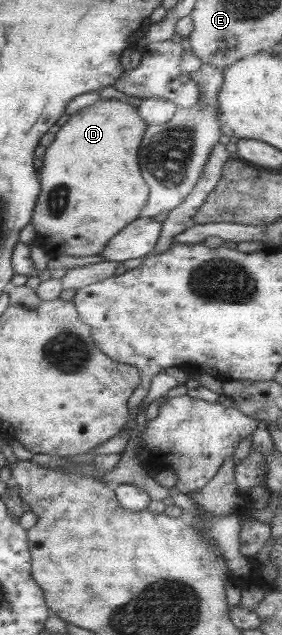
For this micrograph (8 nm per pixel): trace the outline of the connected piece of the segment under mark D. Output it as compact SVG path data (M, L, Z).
M98 99L91 106L81 108L75 114L60 126L59 130L55 132L53 141L45 148L42 154L42 165L38 173L38 182L40 185L38 196L31 212L31 218L28 225L35 230L36 241L40 243L48 254L52 257L59 255L68 255L69 257L87 257L98 255L103 251L107 242L113 237L121 228L127 226L131 221L139 218L140 209L146 204L148 198L148 187L139 171L138 164L138 145L141 143L142 135L144 134L146 125L139 117L135 107L119 101L116 99Z

